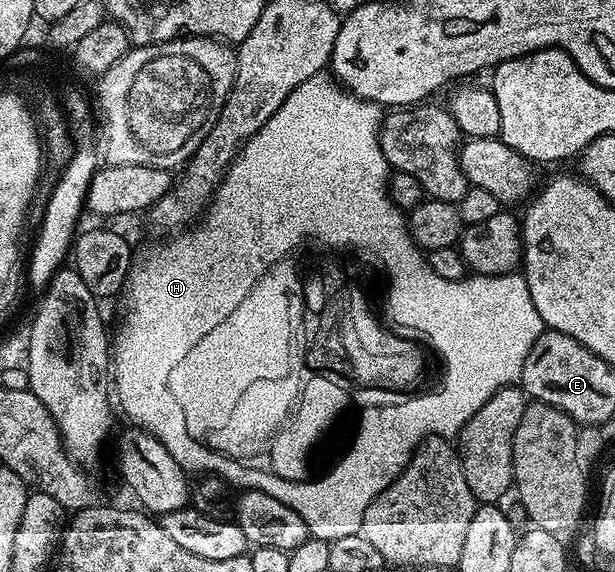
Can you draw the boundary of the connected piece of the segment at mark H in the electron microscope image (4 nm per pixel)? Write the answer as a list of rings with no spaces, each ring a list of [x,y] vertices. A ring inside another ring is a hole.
[[[321,74],[302,82],[302,86],[290,93],[282,106],[278,106],[266,126],[262,126],[258,134],[247,140],[241,146],[240,153],[232,159],[232,164],[216,187],[216,193],[212,195],[203,217],[204,224],[197,223],[183,234],[173,235],[176,236],[173,240],[146,253],[141,264],[140,261],[133,263],[122,292],[124,313],[120,316],[116,332],[114,328],[114,343],[110,348],[110,376],[114,381],[114,396],[119,411],[121,408],[132,419],[129,421],[135,427],[144,429],[156,438],[166,454],[170,454],[170,458],[174,458],[174,462],[178,462],[185,473],[209,472],[212,476],[221,476],[226,483],[233,484],[236,490],[258,490],[262,494],[270,494],[270,498],[290,506],[290,510],[294,510],[294,514],[306,522],[309,537],[329,542],[346,538],[346,534],[360,532],[370,502],[374,502],[374,498],[378,498],[386,486],[399,478],[411,460],[412,453],[427,437],[455,437],[462,431],[464,424],[470,422],[470,418],[474,418],[482,406],[486,406],[494,393],[515,385],[522,374],[526,354],[530,354],[530,346],[534,346],[536,339],[546,330],[538,310],[534,310],[534,298],[530,298],[526,278],[519,271],[499,277],[500,292],[476,292],[481,284],[479,279],[446,282],[446,278],[438,278],[438,274],[430,270],[425,253],[416,247],[408,234],[405,213],[388,197],[390,169],[380,149],[381,119],[381,105],[360,100],[354,93],[341,87],[331,75]],[[348,242],[358,244],[362,256],[380,256],[388,264],[390,288],[378,322],[340,320],[338,334],[344,344],[342,348],[348,350],[354,362],[350,366],[356,366],[351,378],[348,374],[347,383],[352,386],[361,384],[364,390],[373,383],[411,389],[424,372],[424,352],[414,341],[387,332],[385,326],[393,324],[404,332],[416,332],[420,324],[424,324],[425,338],[432,343],[433,350],[444,363],[444,381],[440,388],[433,392],[421,391],[411,403],[385,409],[384,413],[372,413],[365,407],[359,413],[361,422],[356,445],[353,445],[348,458],[331,476],[300,481],[263,476],[261,469],[229,459],[192,438],[187,433],[183,412],[167,386],[171,368],[204,335],[232,314],[251,288],[259,287],[266,275],[278,267],[289,267],[289,272],[296,277],[296,270],[300,266],[312,264],[324,246]]]

